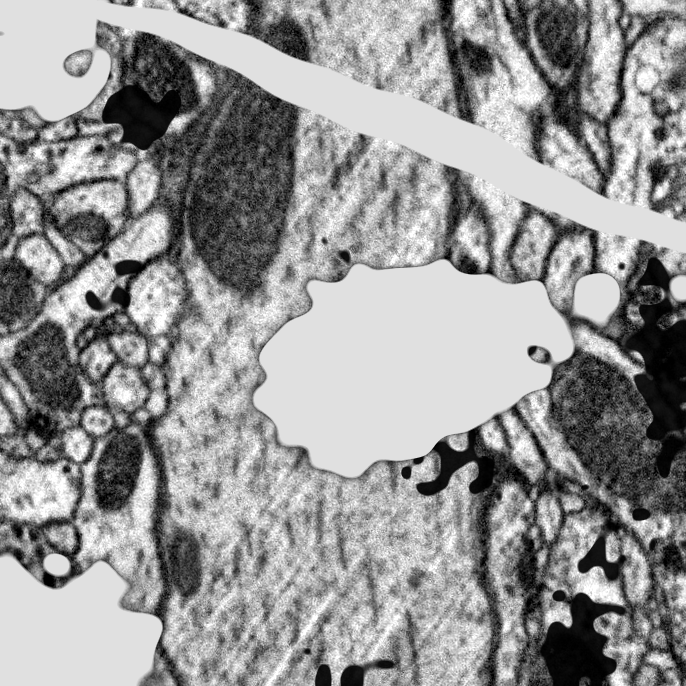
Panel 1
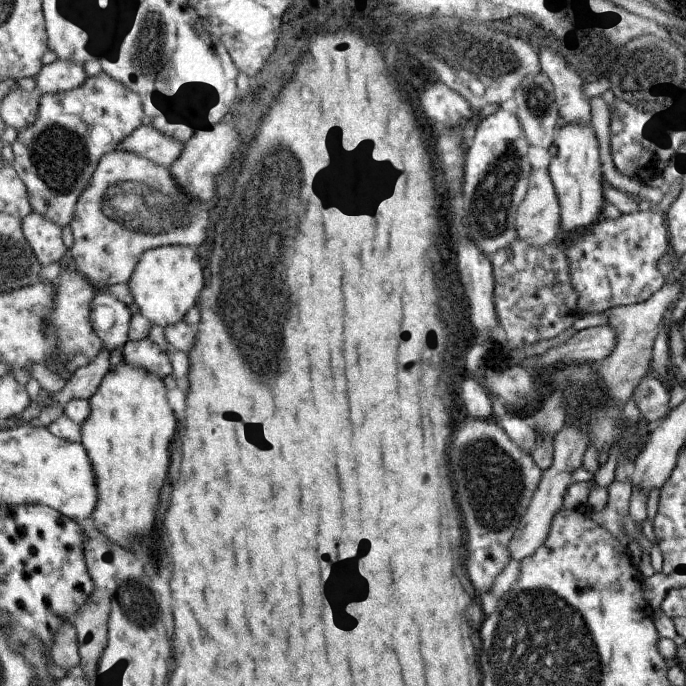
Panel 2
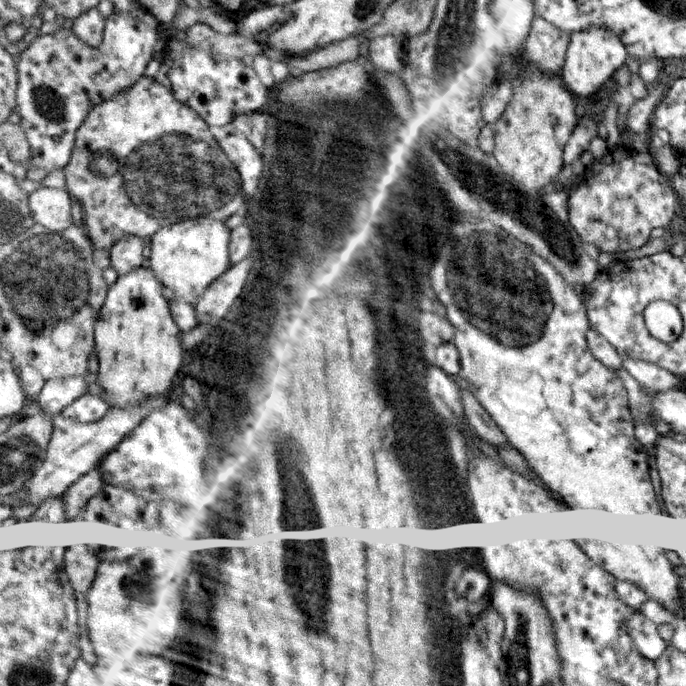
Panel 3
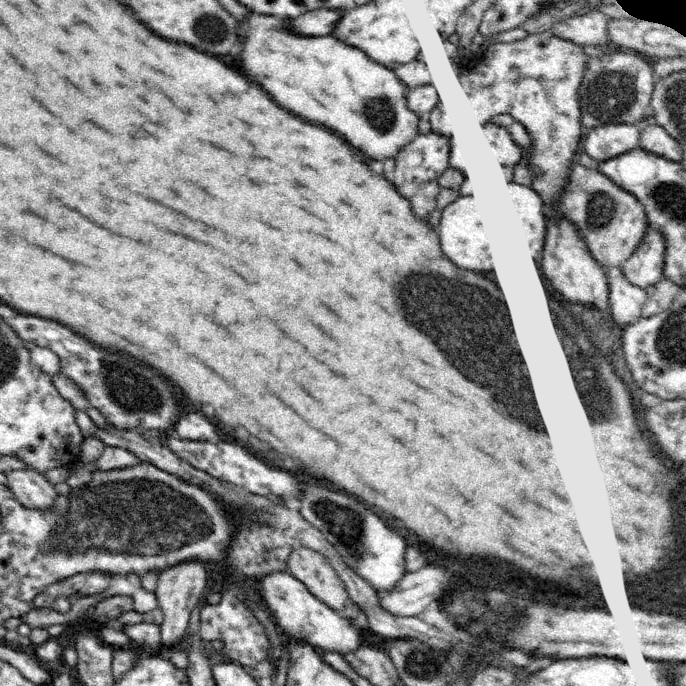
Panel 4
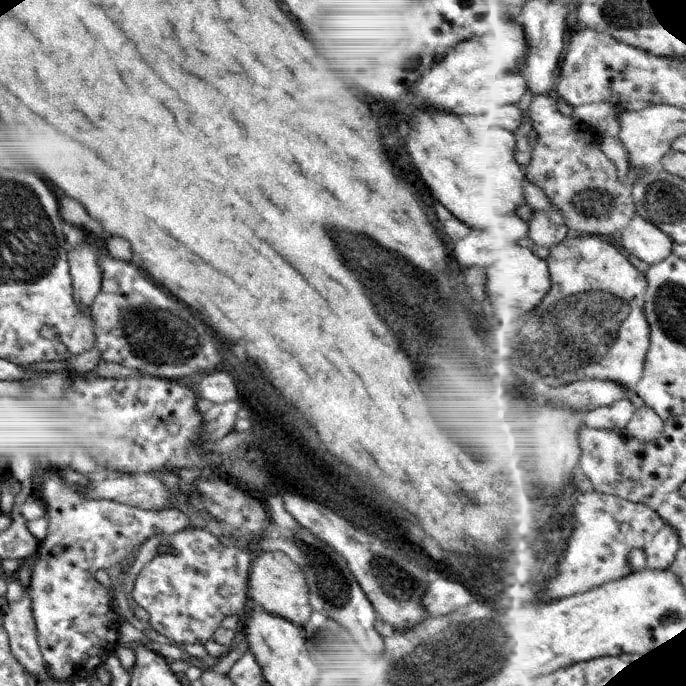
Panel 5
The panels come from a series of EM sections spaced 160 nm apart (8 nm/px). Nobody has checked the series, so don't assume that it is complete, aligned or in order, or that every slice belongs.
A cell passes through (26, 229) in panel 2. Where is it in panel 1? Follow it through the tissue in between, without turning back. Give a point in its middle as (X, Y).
(36, 254)

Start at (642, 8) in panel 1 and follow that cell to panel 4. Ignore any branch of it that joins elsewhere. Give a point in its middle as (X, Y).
(598, 681)

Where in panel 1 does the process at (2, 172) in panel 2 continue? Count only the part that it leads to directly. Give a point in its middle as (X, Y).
(29, 210)

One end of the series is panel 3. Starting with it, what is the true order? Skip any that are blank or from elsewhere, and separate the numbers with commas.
3, 5, 2, 4, 1

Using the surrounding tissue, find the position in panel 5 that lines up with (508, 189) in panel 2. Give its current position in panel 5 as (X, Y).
(309, 573)

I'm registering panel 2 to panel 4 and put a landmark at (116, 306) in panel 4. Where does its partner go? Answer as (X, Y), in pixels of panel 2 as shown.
(430, 545)

